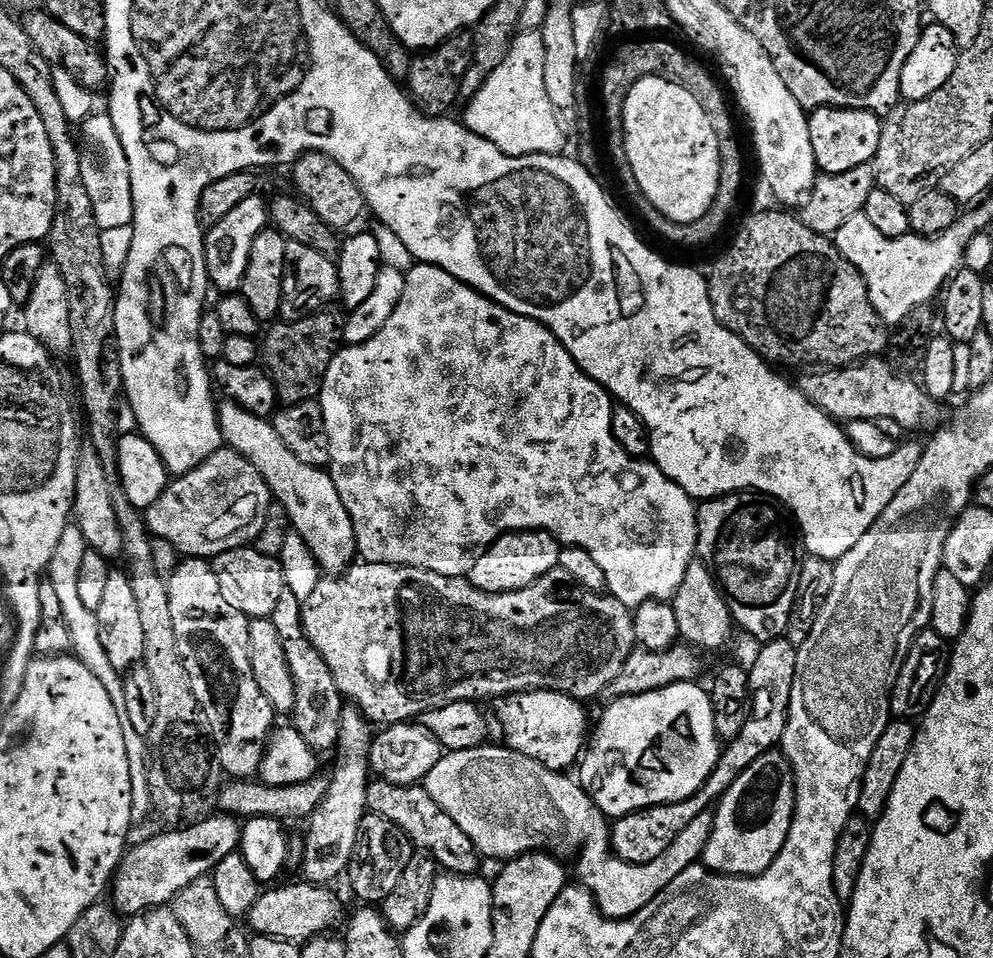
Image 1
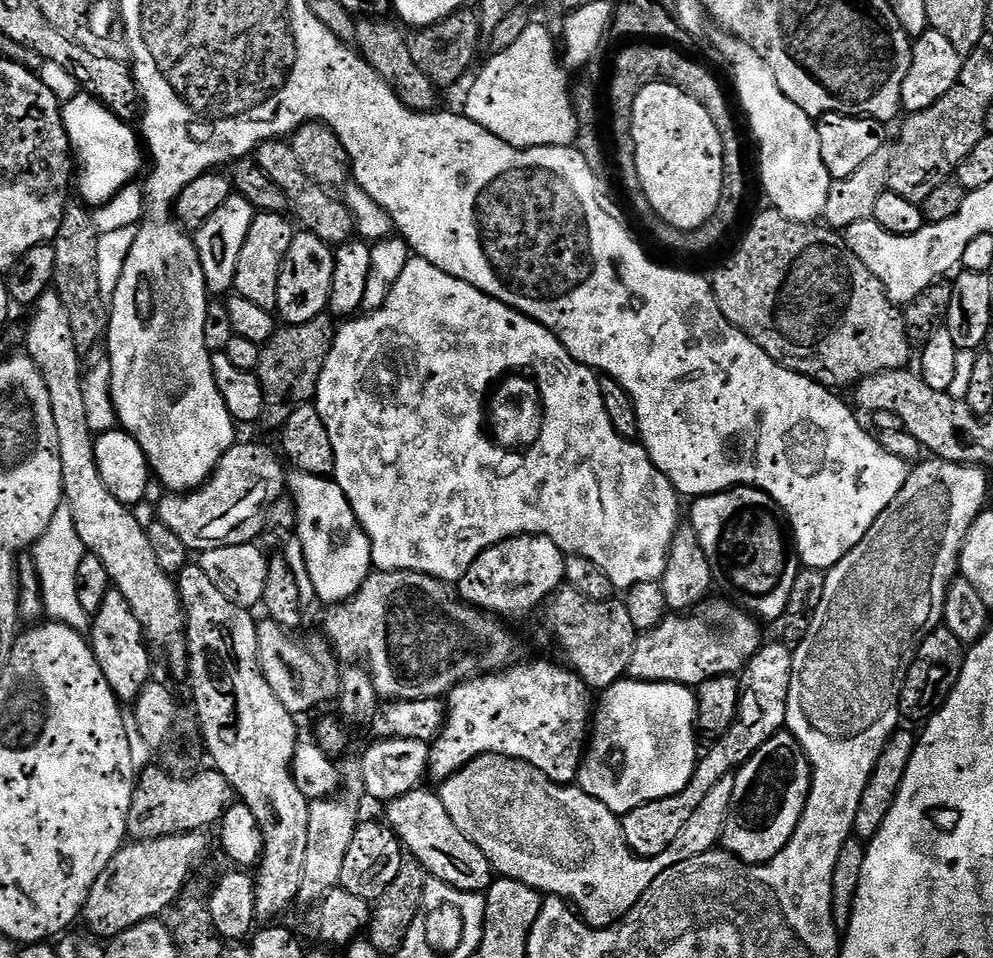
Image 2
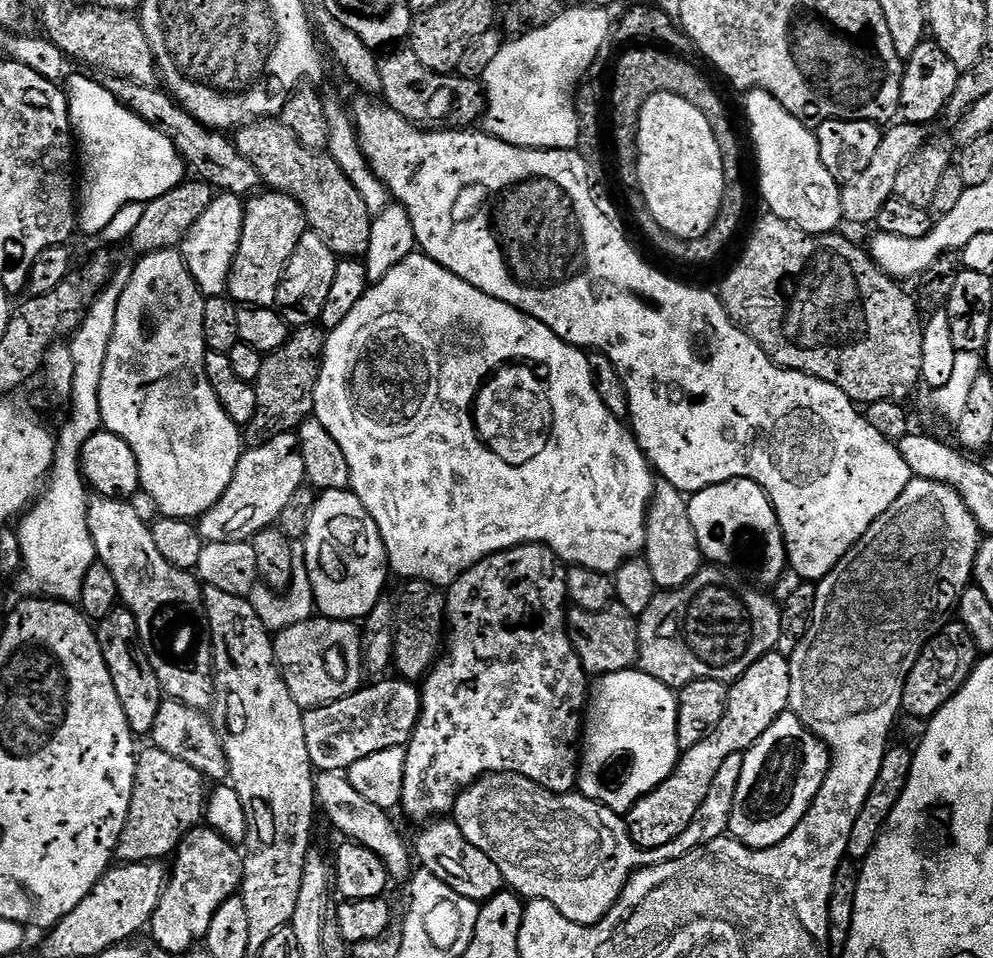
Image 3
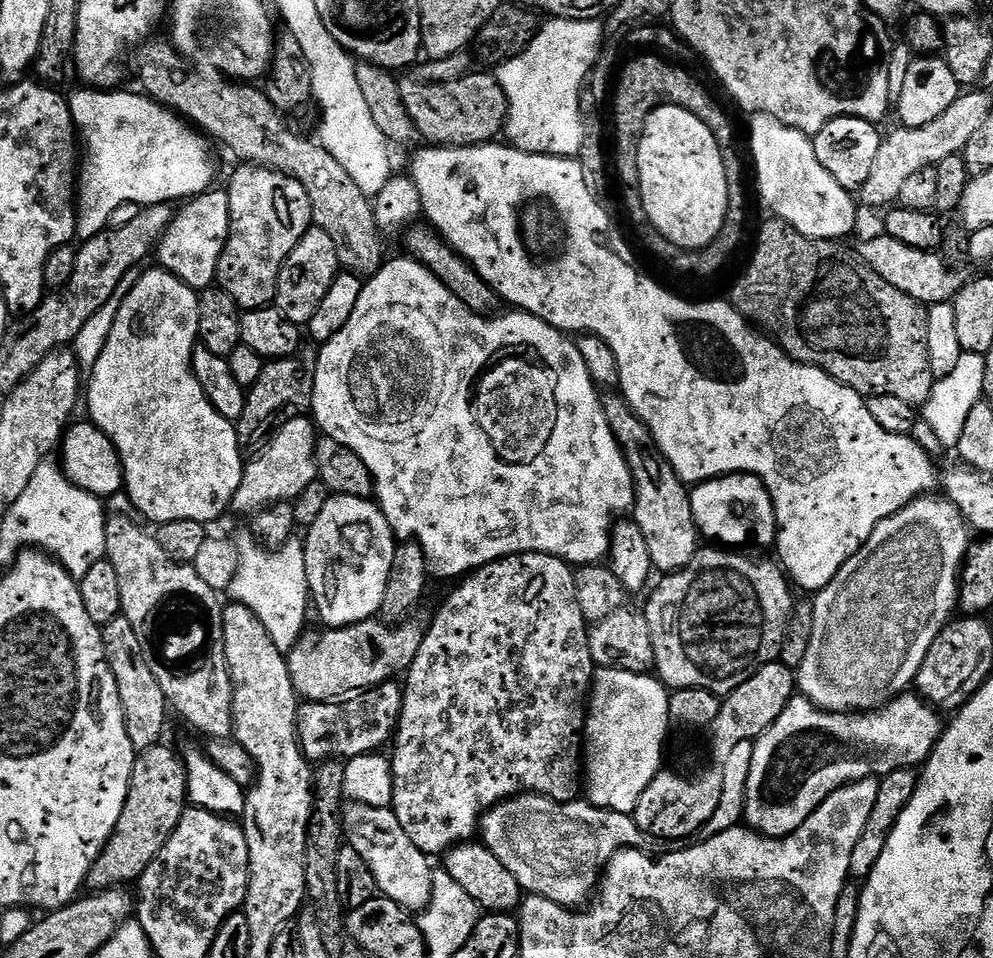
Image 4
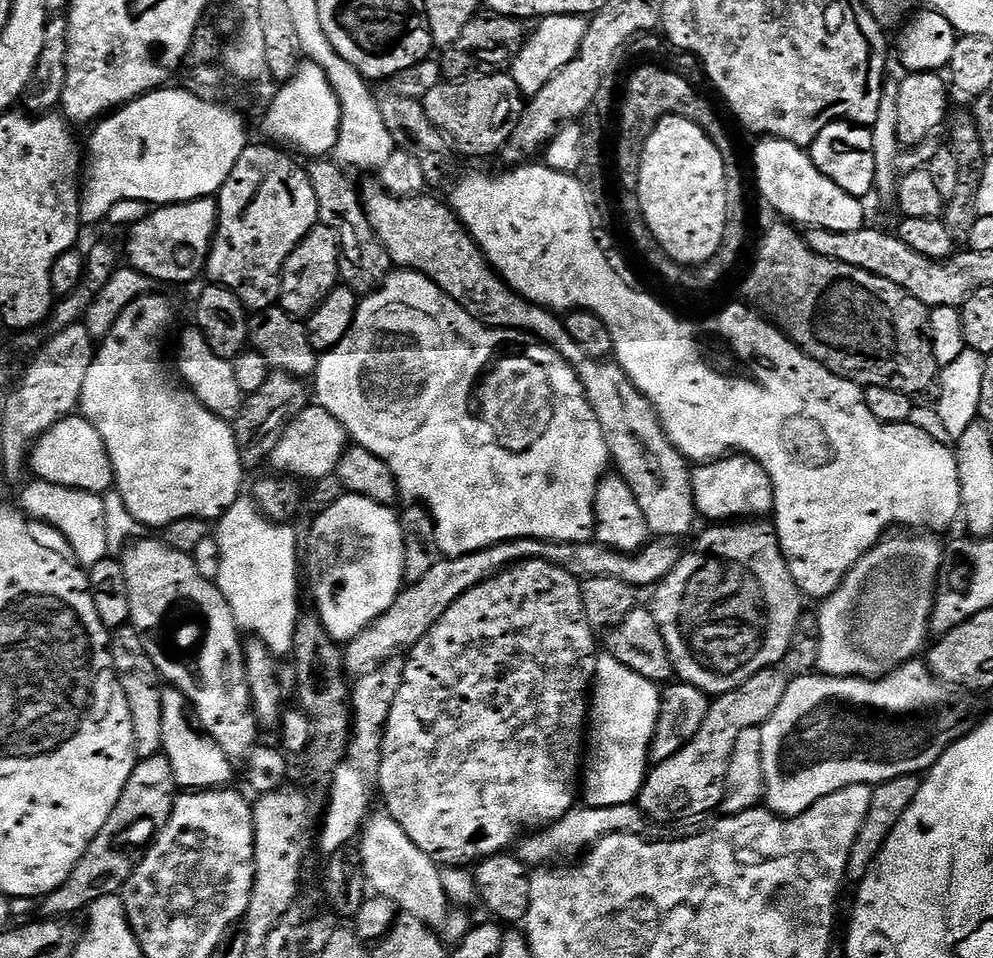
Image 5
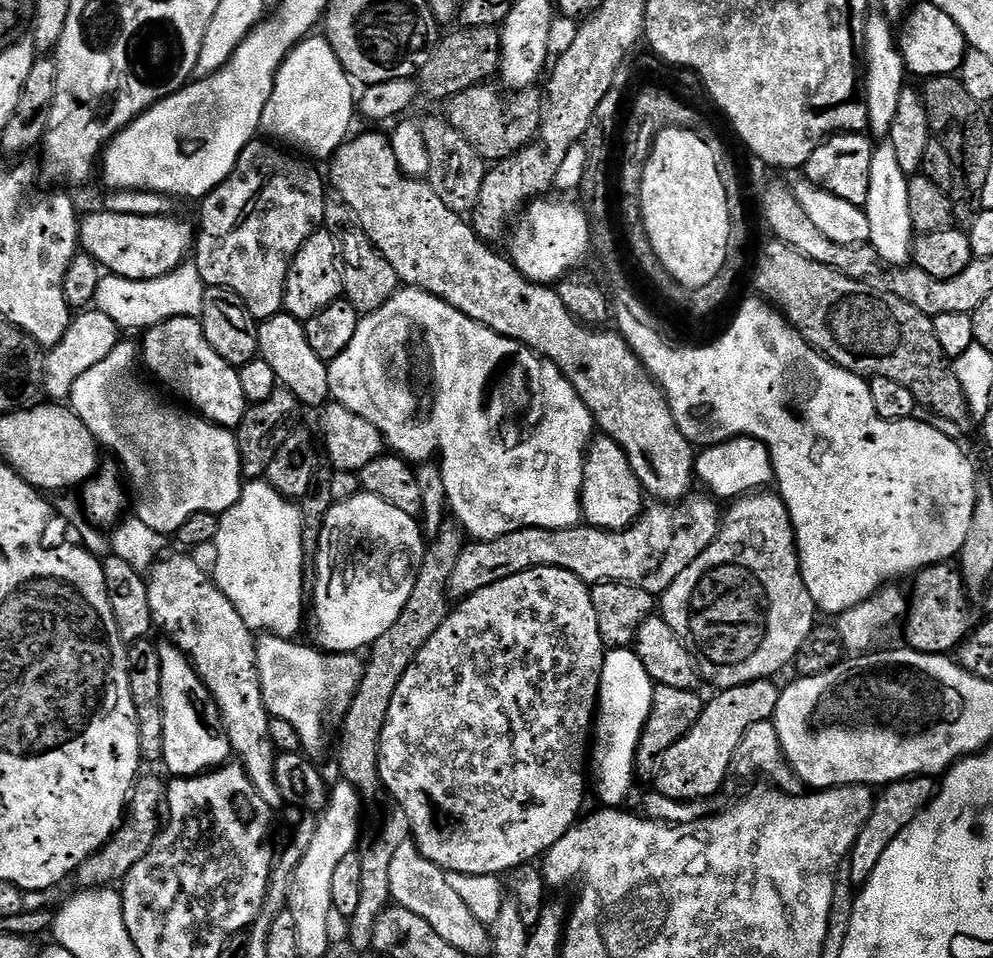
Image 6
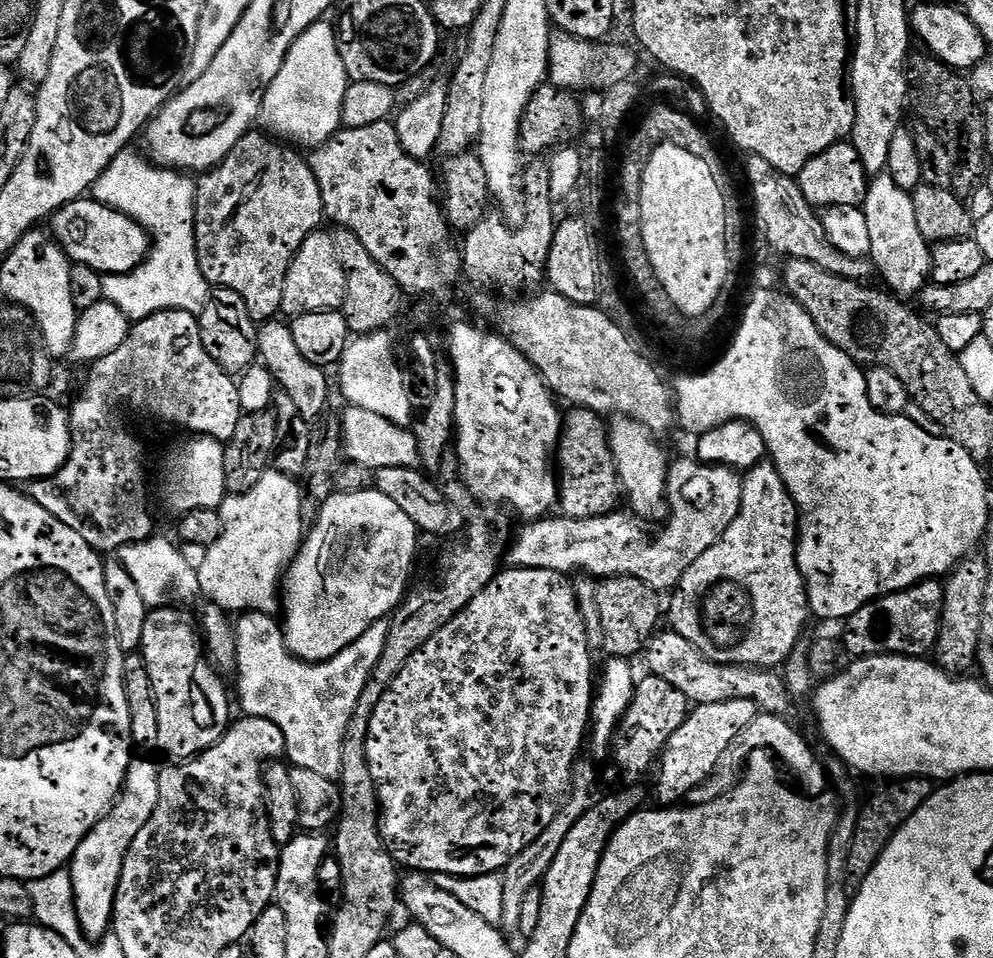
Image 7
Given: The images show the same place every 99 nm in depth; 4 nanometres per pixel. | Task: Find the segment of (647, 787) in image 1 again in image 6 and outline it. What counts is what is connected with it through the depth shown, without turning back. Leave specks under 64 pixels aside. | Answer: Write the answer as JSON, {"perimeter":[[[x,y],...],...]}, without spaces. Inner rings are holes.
{"perimeter":[[[628,648],[611,649],[604,657],[600,671],[600,695],[594,713],[594,735],[590,740],[590,788],[596,791],[599,802],[605,808],[620,808],[623,800],[632,792],[632,780],[636,776],[636,751],[640,735],[650,718],[654,682],[646,674],[635,651]]]}

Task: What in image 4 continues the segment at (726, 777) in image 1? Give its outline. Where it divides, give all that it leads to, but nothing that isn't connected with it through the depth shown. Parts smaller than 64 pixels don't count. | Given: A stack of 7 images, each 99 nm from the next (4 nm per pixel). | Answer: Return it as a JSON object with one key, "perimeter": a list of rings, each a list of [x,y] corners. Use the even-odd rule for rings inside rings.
{"perimeter":[[[773,662],[763,664],[752,676],[746,678],[746,682],[742,682],[742,686],[738,686],[733,692],[727,693],[723,697],[718,710],[718,718],[714,718],[712,727],[706,733],[708,741],[705,742],[704,749],[701,752],[690,753],[685,760],[678,761],[673,768],[661,767],[655,778],[650,782],[650,786],[646,786],[646,790],[642,790],[634,813],[636,825],[648,836],[653,836],[665,842],[684,839],[684,841],[687,841],[692,838],[687,838],[687,836],[692,836],[695,832],[699,833],[704,824],[710,822],[710,814],[714,814],[714,810],[718,810],[718,802],[722,800],[722,774],[730,753],[736,749],[738,742],[759,740],[761,734],[778,718],[778,714],[782,714],[782,710],[786,710],[786,706],[793,696],[797,695],[797,692],[797,673],[782,663]]]}

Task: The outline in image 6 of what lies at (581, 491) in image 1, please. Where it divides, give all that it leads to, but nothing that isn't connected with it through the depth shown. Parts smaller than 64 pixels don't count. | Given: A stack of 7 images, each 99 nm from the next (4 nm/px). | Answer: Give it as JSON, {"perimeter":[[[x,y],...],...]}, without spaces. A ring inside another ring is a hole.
{"perimeter":[[[401,287],[396,292],[390,302],[386,302],[386,306],[382,306],[378,310],[361,315],[358,330],[354,330],[354,338],[350,338],[350,346],[346,346],[346,350],[342,350],[342,354],[338,354],[338,358],[334,358],[328,364],[328,377],[330,378],[330,396],[335,403],[341,404],[354,414],[358,414],[370,422],[380,435],[384,437],[385,445],[396,456],[405,462],[411,462],[413,465],[419,466],[433,459],[435,452],[440,455],[438,465],[440,468],[442,482],[445,483],[445,498],[447,507],[450,509],[451,515],[456,515],[456,520],[469,532],[470,535],[476,536],[477,541],[497,540],[499,536],[505,536],[507,532],[517,532],[518,529],[534,528],[546,529],[548,531],[560,531],[566,528],[577,527],[582,520],[580,515],[580,492],[581,478],[584,473],[584,453],[587,452],[589,444],[594,439],[594,421],[590,410],[582,402],[582,398],[578,398],[578,394],[574,390],[574,386],[570,386],[570,382],[565,376],[557,375],[555,379],[552,376],[544,379],[544,390],[546,390],[546,398],[542,398],[544,404],[544,426],[542,430],[538,430],[538,434],[534,434],[532,438],[520,438],[516,436],[516,446],[508,448],[506,442],[502,442],[502,408],[492,408],[492,412],[488,412],[484,416],[482,410],[482,394],[504,394],[508,384],[522,374],[526,368],[530,366],[538,366],[542,363],[541,357],[537,356],[532,349],[520,344],[517,340],[511,340],[505,336],[500,336],[494,330],[490,330],[486,326],[482,326],[478,322],[474,322],[466,314],[462,314],[454,306],[450,306],[445,300],[440,300],[434,294],[424,292],[420,288]],[[415,328],[421,328],[424,331],[424,340],[428,343],[428,352],[432,355],[432,384],[436,387],[436,397],[432,400],[432,413],[428,416],[425,424],[419,424],[412,417],[412,400],[408,397],[408,352],[404,348],[400,348],[400,340],[404,340],[411,334]]]}

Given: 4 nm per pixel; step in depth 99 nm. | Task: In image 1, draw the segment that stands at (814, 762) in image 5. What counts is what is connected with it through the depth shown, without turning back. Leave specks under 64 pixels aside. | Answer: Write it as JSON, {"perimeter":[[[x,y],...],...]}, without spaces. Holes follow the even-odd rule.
{"perimeter":[[[783,751],[762,754],[726,790],[714,808],[710,842],[702,857],[705,868],[720,876],[760,876],[776,860],[796,817],[796,775]]]}

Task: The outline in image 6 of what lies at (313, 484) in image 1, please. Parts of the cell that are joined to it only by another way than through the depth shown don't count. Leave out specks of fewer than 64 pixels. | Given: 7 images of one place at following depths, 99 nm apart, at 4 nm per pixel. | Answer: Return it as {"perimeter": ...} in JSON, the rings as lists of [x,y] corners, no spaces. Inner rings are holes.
{"perimeter":[[[357,494],[350,497],[349,500],[333,503],[332,508],[326,514],[324,525],[320,527],[320,550],[314,556],[314,560],[316,560],[316,636],[320,639],[319,647],[329,654],[342,652],[356,654],[361,651],[359,648],[367,649],[375,640],[382,638],[382,634],[386,634],[386,630],[390,630],[390,626],[394,626],[394,622],[398,622],[406,602],[410,602],[410,594],[416,585],[416,573],[420,571],[425,551],[426,538],[418,525],[417,517],[398,510],[396,506],[390,506],[384,500],[367,494]]]}

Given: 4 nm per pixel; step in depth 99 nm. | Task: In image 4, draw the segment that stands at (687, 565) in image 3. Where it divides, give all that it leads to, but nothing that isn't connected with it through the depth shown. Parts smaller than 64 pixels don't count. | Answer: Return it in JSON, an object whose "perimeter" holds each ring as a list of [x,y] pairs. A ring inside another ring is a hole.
{"perimeter":[[[608,394],[603,397],[604,413],[610,422],[610,430],[620,443],[626,462],[630,466],[632,482],[636,487],[636,503],[634,505],[634,519],[642,530],[642,538],[646,538],[646,546],[650,546],[652,567],[657,573],[667,574],[677,572],[686,567],[696,557],[702,544],[702,537],[696,527],[696,519],[692,513],[692,497],[684,481],[676,477],[676,472],[670,462],[660,453],[659,446],[654,442],[650,430],[643,420],[639,420],[632,407],[624,401],[623,395]]]}

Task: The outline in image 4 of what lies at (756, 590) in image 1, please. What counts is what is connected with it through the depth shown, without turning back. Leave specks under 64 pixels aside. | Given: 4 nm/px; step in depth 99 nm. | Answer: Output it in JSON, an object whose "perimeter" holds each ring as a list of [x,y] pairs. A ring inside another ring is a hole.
{"perimeter":[[[734,472],[731,476],[716,476],[691,489],[692,513],[696,519],[696,527],[705,541],[728,550],[744,550],[747,544],[756,548],[771,549],[776,543],[776,511],[772,505],[772,496],[768,488],[756,476],[746,472]]]}

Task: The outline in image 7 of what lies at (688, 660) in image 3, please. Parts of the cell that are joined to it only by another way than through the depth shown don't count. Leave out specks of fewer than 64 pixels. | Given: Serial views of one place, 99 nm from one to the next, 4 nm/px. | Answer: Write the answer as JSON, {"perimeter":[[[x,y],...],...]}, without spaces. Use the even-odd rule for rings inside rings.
{"perimeter":[[[765,458],[760,463],[755,464],[754,467],[747,469],[743,473],[742,479],[744,481],[742,506],[738,510],[738,518],[734,518],[734,522],[730,522],[730,526],[726,530],[726,534],[722,534],[722,538],[718,538],[718,542],[714,542],[714,546],[710,546],[710,550],[706,554],[702,554],[702,558],[698,558],[698,562],[694,562],[694,566],[690,566],[690,570],[686,570],[686,574],[682,574],[680,583],[671,593],[673,596],[670,628],[671,631],[682,634],[682,638],[686,638],[686,642],[695,646],[703,656],[719,664],[741,664],[751,668],[776,670],[788,659],[790,653],[796,649],[797,644],[801,643],[803,636],[800,635],[803,634],[808,620],[810,621],[808,591],[804,585],[796,557],[796,545],[800,538],[800,512],[796,509],[796,503],[786,486],[786,482],[782,482],[782,474],[776,469],[771,459]]]}

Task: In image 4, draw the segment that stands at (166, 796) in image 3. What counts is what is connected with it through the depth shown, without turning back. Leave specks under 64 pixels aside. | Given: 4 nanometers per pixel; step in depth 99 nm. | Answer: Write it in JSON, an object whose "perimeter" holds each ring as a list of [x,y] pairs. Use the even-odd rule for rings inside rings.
{"perimeter":[[[159,742],[136,757],[134,770],[130,774],[128,801],[126,806],[122,806],[122,818],[118,818],[114,834],[106,842],[100,857],[93,862],[86,881],[93,893],[139,881],[146,866],[154,862],[158,850],[166,846],[170,834],[174,834],[182,814],[189,807],[184,761],[178,752],[176,756],[175,750],[165,744]]]}

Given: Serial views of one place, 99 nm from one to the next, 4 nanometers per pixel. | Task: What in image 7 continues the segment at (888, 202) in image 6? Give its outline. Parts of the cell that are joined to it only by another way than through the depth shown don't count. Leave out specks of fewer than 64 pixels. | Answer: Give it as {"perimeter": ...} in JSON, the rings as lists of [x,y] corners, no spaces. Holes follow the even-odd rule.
{"perimeter":[[[876,174],[871,177],[862,210],[866,214],[866,226],[870,230],[870,260],[876,263],[881,278],[889,284],[887,287],[900,298],[915,297],[923,292],[930,280],[932,253],[928,241],[922,238],[922,234],[918,234],[912,194],[902,190],[894,178]]]}

